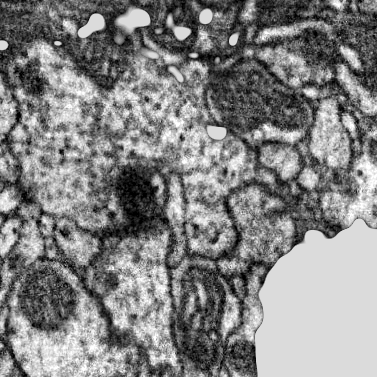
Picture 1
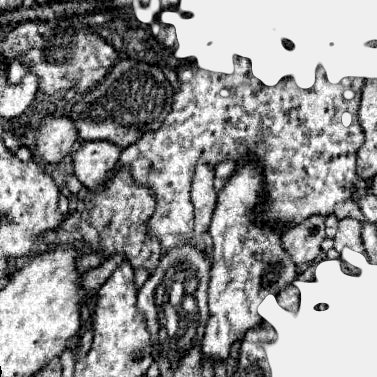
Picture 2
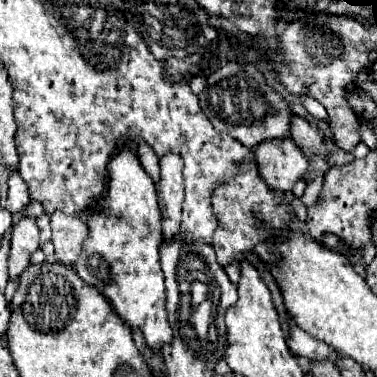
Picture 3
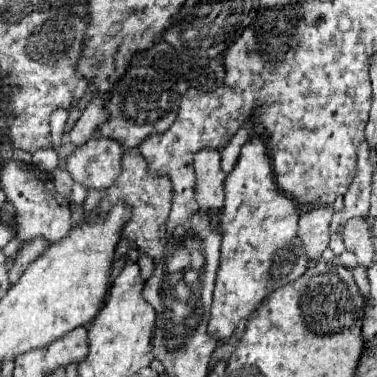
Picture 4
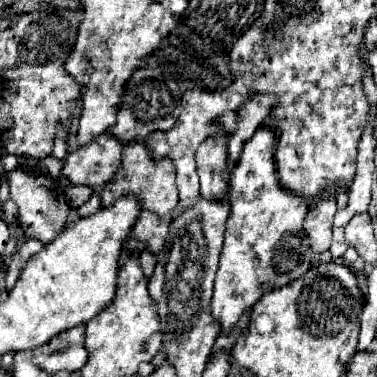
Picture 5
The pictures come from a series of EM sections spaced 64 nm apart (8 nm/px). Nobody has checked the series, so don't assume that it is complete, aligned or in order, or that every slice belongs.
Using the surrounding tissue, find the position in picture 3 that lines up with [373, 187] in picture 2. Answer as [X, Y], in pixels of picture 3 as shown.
[3, 187]

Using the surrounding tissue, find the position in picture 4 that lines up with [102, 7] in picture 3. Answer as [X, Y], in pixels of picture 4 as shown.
[274, 7]

